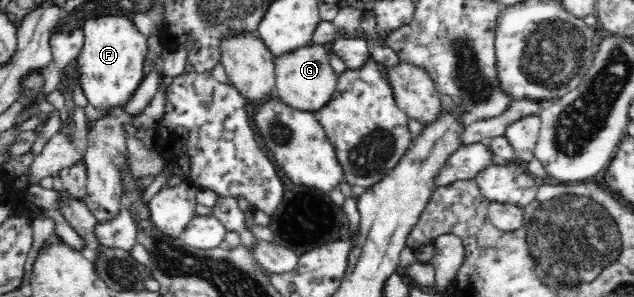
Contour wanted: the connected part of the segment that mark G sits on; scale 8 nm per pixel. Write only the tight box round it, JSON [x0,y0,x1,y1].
[274,45,339,112]

